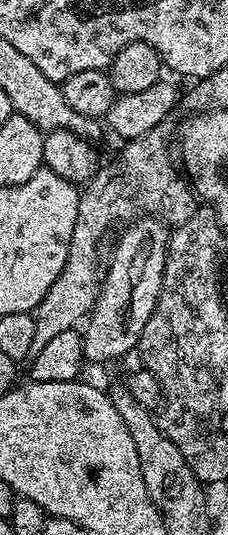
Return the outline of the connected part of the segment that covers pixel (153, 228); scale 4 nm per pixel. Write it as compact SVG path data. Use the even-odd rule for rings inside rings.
M142 217L135 220L114 249L110 267L107 266L101 282L99 297L82 333L84 357L91 364L116 359L130 350L133 352L140 344L141 333L161 293L170 234L169 228L154 219Z

